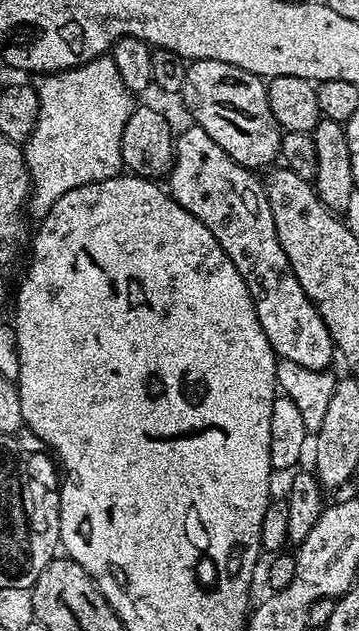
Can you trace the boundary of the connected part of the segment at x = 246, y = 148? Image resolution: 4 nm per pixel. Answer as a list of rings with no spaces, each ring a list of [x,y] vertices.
[[[202,58],[190,61],[185,68],[185,83],[180,92],[180,97],[185,98],[185,106],[193,113],[192,121],[203,128],[203,132],[207,132],[207,136],[211,136],[211,140],[215,140],[215,144],[219,144],[219,148],[223,148],[223,152],[227,152],[227,156],[231,156],[231,160],[235,160],[240,166],[254,172],[260,171],[260,166],[269,168],[278,161],[281,152],[281,135],[283,133],[280,126],[277,125],[275,116],[269,114],[269,101],[267,100],[267,86],[258,74],[247,72],[243,68],[239,68],[235,64],[227,64],[223,60],[203,60]]]

